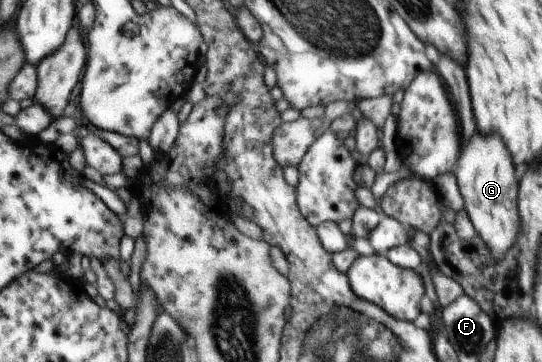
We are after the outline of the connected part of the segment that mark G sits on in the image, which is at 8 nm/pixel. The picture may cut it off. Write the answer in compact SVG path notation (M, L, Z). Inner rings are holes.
M478 132L472 134L461 144L453 175L464 201L464 210L477 235L495 259L503 257L516 241L520 230L520 218L516 196L518 180L514 176L514 164L502 138L498 134L496 136L494 134L482 136Z

